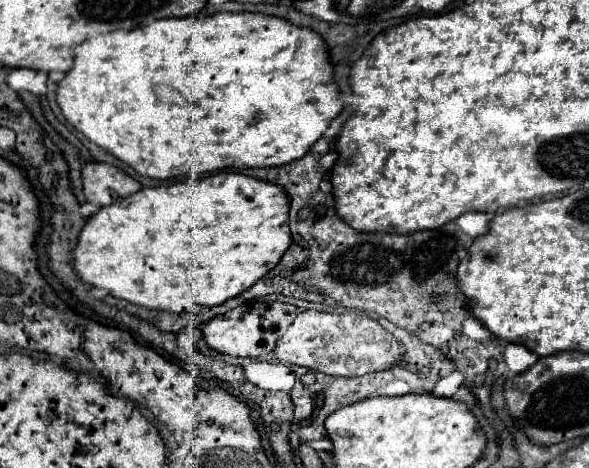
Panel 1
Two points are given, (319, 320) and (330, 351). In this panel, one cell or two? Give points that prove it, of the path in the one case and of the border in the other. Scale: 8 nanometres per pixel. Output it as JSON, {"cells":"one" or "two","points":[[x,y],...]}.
{"cells":"one","points":[[336,334]]}

